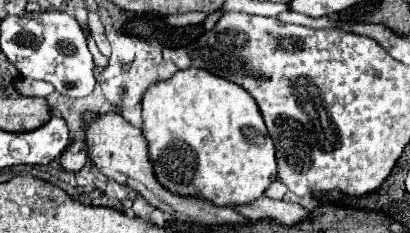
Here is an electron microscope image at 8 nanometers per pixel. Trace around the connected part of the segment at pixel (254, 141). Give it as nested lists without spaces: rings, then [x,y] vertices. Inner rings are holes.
[[[200,68],[178,70],[172,78],[156,82],[146,90],[146,94],[142,98],[142,118],[144,118],[142,134],[148,140],[148,152],[150,152],[150,160],[154,164],[154,170],[156,170],[156,178],[160,180],[162,186],[166,186],[172,192],[178,192],[184,196],[200,196],[200,198],[210,200],[216,206],[234,206],[234,204],[246,204],[246,202],[258,200],[260,196],[264,196],[264,190],[276,180],[278,170],[276,170],[274,144],[272,144],[272,138],[268,138],[268,130],[264,126],[264,120],[260,118],[260,110],[258,110],[256,102],[252,102],[252,96],[246,90],[240,90],[240,86],[236,86],[236,84],[232,84],[220,76],[214,76],[214,74],[200,70]]]

